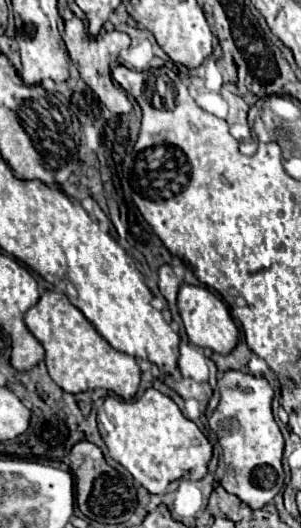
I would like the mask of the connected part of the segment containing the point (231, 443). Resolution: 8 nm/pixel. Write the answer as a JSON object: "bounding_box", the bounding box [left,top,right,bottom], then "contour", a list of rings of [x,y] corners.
{"bounding_box":[207,371,285,509],"contour":[[[227,371],[217,381],[217,389],[207,405],[207,421],[223,449],[225,475],[221,485],[237,495],[251,509],[261,509],[283,489],[285,473],[281,467],[283,435],[271,413],[273,387],[265,377],[253,377],[241,371]]]}

